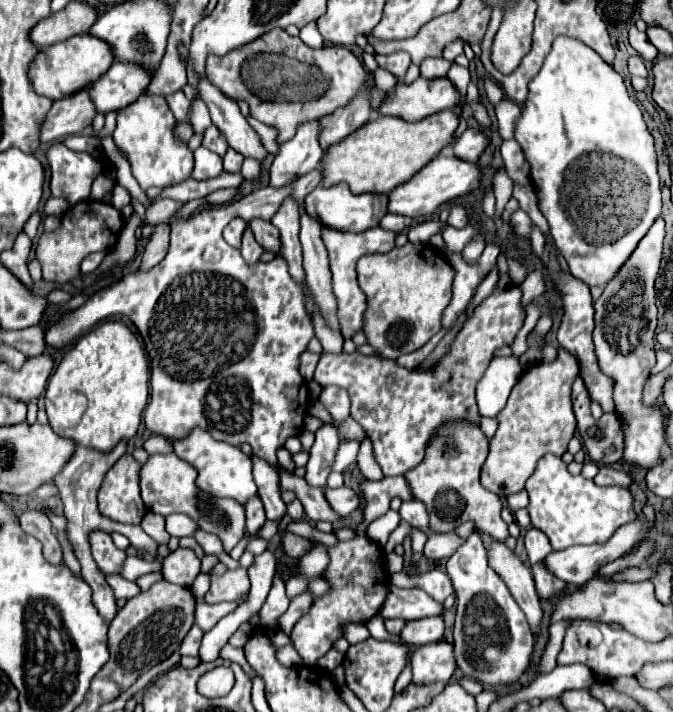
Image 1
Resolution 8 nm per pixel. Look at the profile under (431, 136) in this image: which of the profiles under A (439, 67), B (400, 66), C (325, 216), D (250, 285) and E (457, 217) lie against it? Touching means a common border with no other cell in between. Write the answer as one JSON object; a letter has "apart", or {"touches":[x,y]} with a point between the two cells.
{"A":"apart","B":"apart","C":{"touches":[354,192]},"D":{"touches":[322,173]},"E":"apart"}

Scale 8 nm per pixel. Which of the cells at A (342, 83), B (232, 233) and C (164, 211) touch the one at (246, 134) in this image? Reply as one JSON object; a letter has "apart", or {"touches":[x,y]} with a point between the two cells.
{"A":{"touches":[220,90]},"B":"apart","C":"apart"}

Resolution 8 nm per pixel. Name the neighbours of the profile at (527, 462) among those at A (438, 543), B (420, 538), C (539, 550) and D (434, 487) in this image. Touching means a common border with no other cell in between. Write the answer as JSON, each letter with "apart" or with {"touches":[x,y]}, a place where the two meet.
{"A":"apart","B":"apart","C":"apart","D":{"touches":[480,474]}}

